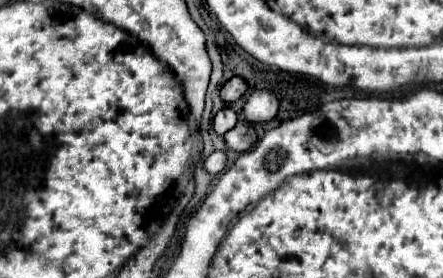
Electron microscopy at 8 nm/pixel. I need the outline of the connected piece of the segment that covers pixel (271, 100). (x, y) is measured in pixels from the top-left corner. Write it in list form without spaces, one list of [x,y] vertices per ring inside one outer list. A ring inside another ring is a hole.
[[[255,90],[247,98],[243,114],[245,114],[247,122],[255,124],[255,122],[271,120],[277,114],[277,110],[279,110],[279,100],[277,100],[277,96],[273,92],[269,92],[269,90]]]

